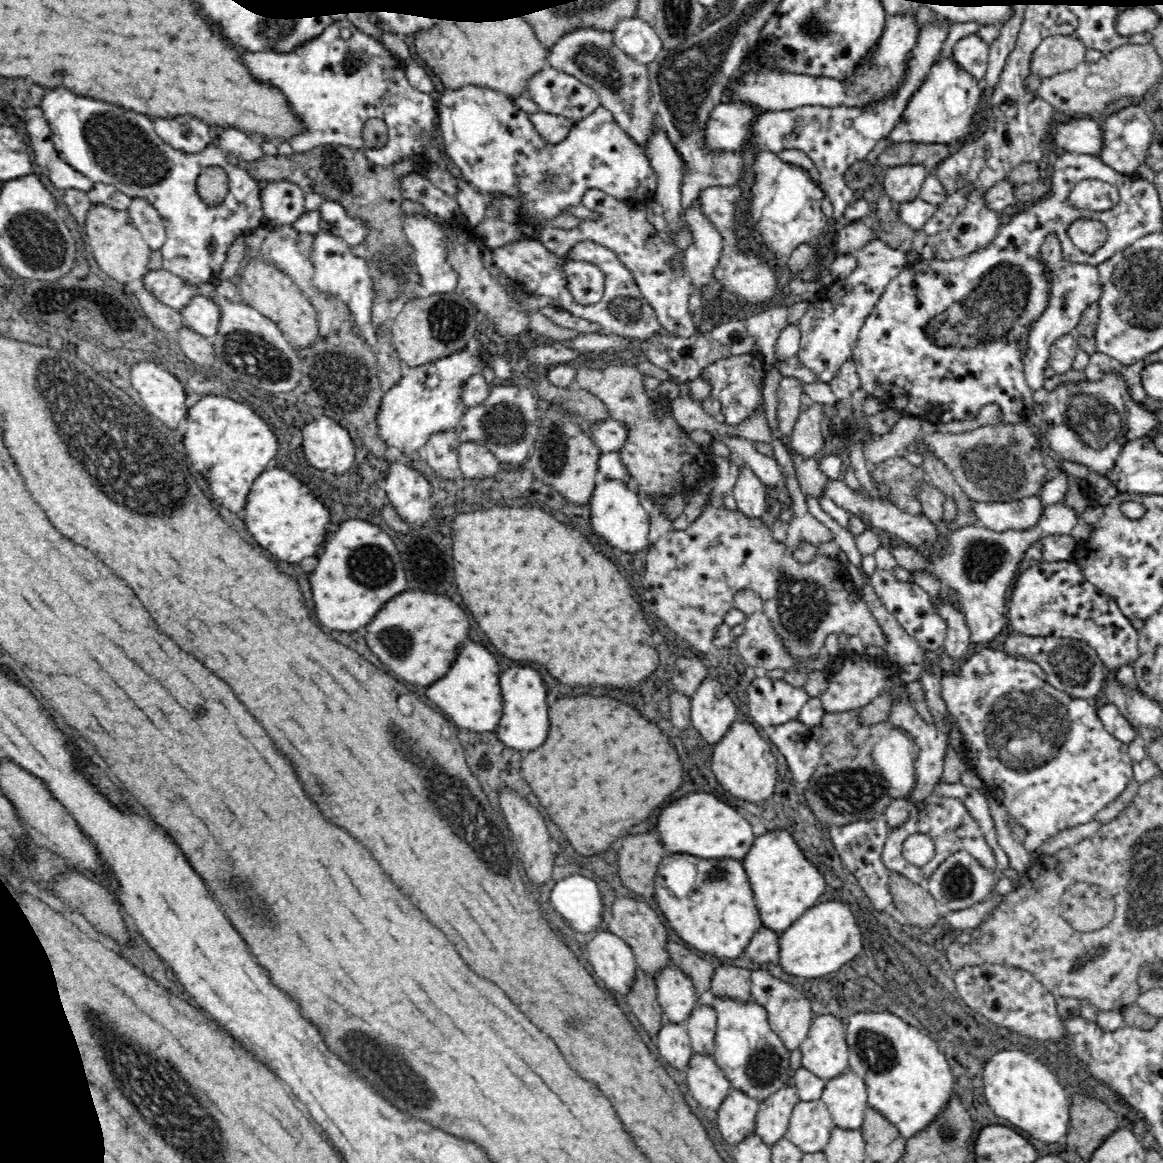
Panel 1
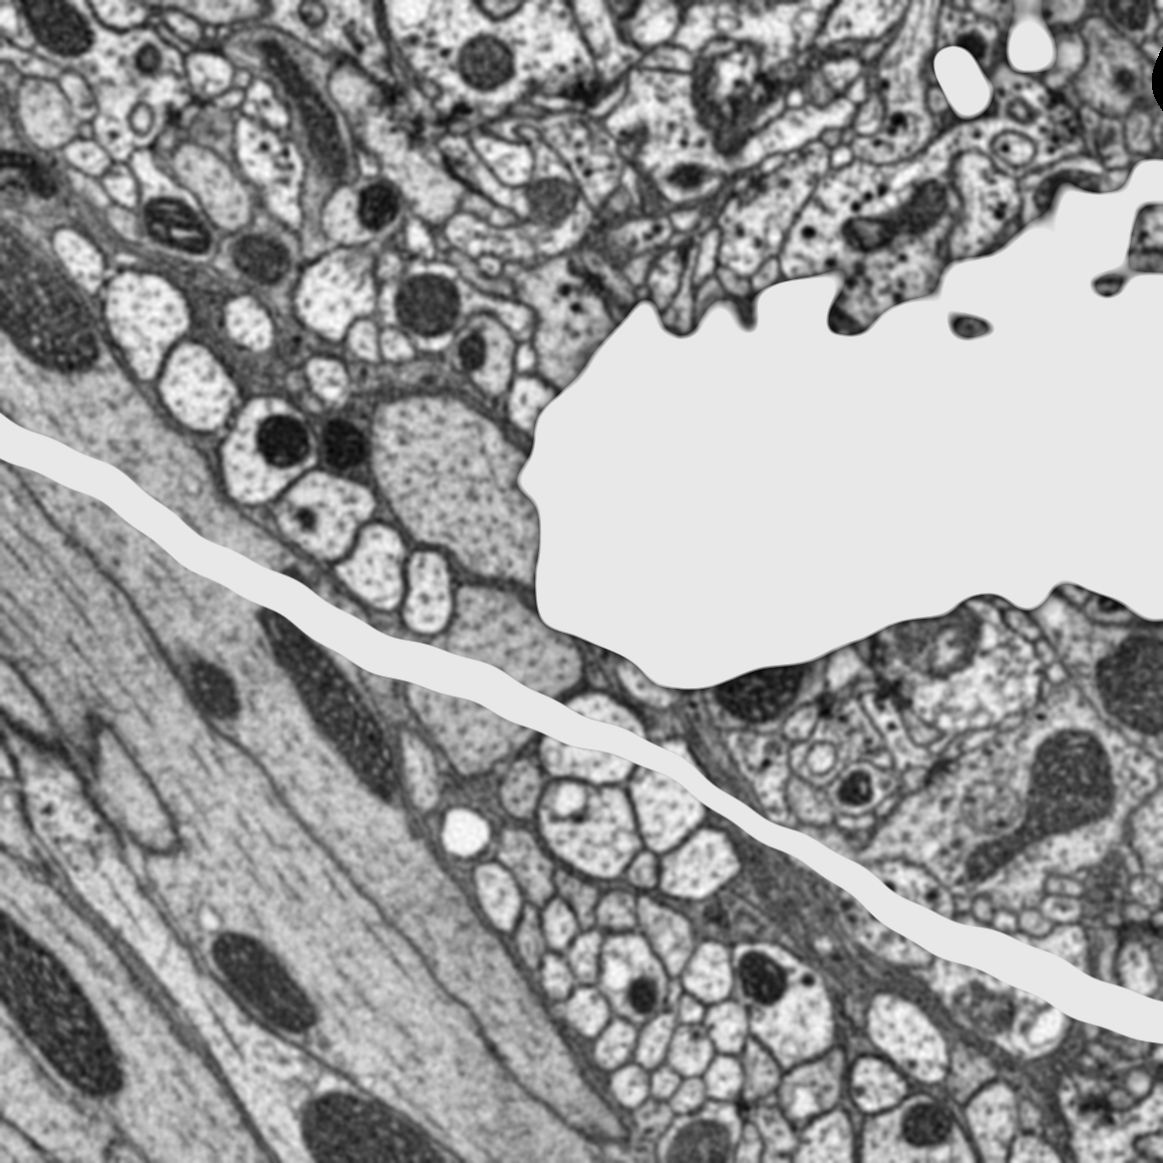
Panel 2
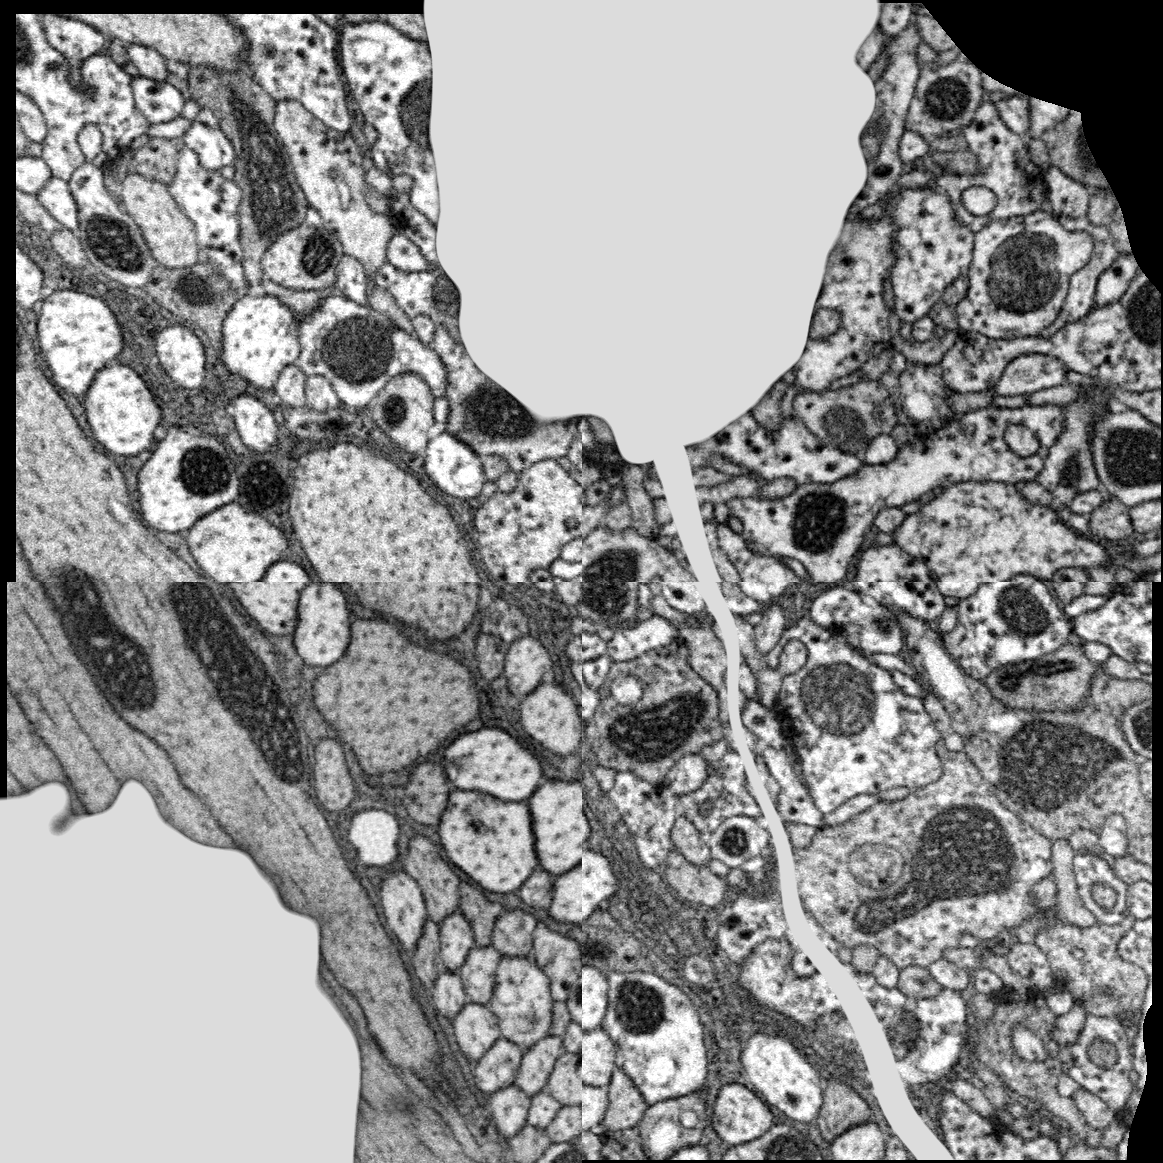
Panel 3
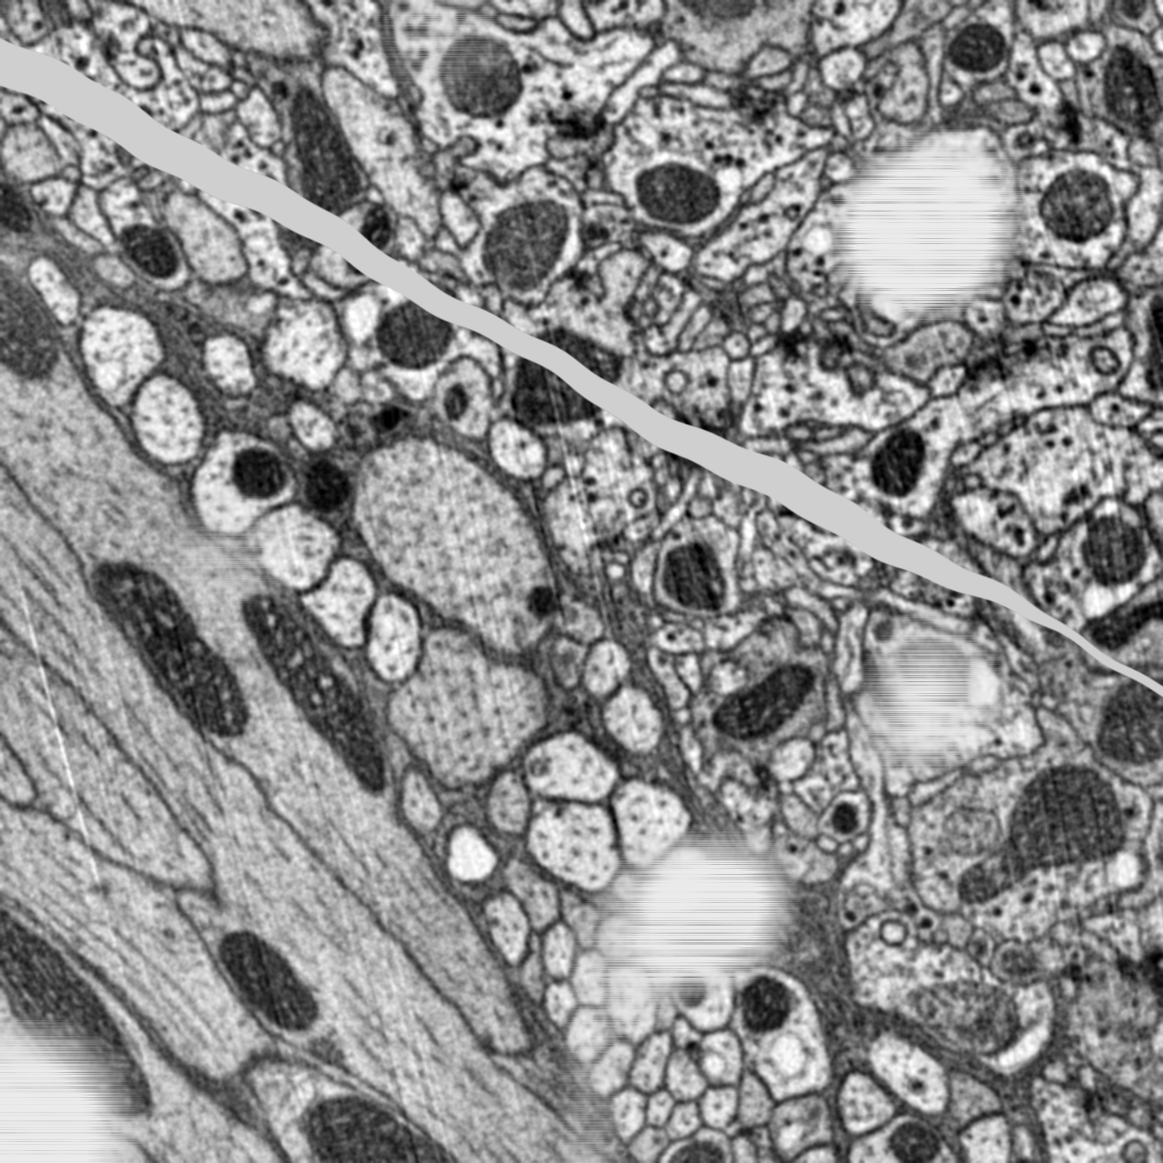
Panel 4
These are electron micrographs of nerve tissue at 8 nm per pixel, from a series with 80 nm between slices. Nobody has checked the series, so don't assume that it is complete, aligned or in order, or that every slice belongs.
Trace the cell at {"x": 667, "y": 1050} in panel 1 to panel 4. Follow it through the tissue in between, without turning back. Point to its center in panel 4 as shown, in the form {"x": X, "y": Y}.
{"x": 561, "y": 1003}

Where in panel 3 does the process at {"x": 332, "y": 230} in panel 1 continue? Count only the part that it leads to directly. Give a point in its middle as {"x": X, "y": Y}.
{"x": 215, "y": 152}

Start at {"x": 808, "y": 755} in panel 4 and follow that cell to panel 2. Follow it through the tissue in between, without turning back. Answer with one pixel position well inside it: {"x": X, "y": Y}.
{"x": 800, "y": 726}

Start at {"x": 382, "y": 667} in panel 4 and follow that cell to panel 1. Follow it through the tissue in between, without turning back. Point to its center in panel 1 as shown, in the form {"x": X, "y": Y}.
{"x": 525, "y": 726}

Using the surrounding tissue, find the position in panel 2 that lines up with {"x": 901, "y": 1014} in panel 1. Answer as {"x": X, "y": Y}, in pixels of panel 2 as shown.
{"x": 784, "y": 938}

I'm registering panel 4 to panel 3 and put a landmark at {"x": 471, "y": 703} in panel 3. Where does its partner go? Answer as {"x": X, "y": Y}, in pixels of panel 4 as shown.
{"x": 551, "y": 704}

